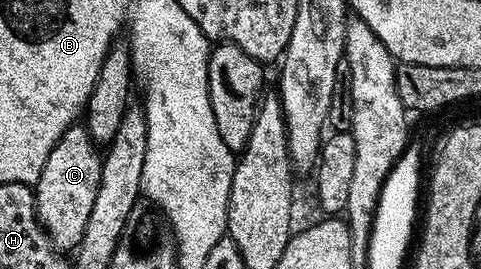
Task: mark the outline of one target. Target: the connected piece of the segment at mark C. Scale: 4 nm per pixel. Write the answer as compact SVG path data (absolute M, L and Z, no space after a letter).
M74 125L68 127L63 133L63 137L53 146L51 153L47 157L47 165L35 184L35 206L37 217L45 234L48 235L50 243L58 252L72 252L81 246L81 238L87 225L87 217L91 217L91 205L95 205L95 193L101 184L101 161L102 156L97 155L98 148L89 137L89 132L84 126Z

